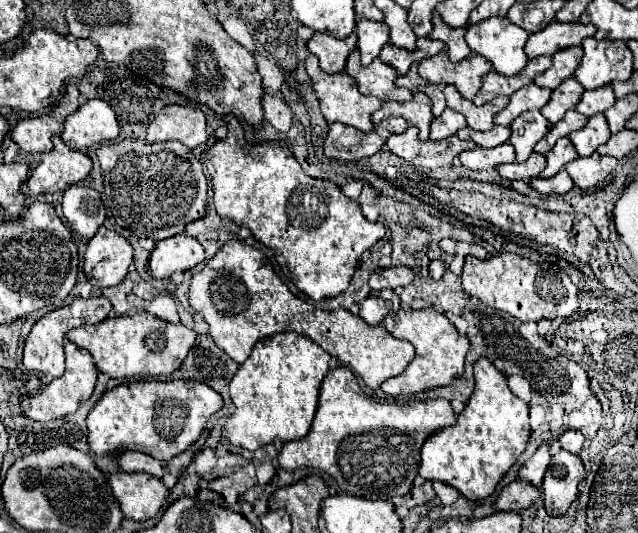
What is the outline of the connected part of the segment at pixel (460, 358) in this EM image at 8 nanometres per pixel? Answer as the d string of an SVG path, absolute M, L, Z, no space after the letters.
M424 308L424 310L398 310L392 312L384 318L384 328L394 336L408 340L416 348L414 360L406 366L406 370L390 380L386 380L380 388L388 396L400 396L400 394L416 394L424 392L428 388L436 386L446 386L454 378L462 376L464 372L464 358L470 348L468 336L462 336L456 326L440 312L434 308Z

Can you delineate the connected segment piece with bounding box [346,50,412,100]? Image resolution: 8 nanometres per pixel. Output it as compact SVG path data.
M354 50L350 56L348 56L348 62L346 62L346 72L356 80L358 84L358 90L362 94L368 94L368 96L376 96L380 100L388 100L388 94L412 94L410 90L406 88L398 88L394 84L398 72L384 64L380 58L376 58L370 66L362 66L360 64L360 54L358 50Z

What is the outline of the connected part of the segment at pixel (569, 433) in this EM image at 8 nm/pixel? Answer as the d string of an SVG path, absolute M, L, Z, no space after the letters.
M566 430L560 436L562 448L568 450L568 452L572 452L572 454L580 454L582 452L582 442L584 442L584 436L578 430Z

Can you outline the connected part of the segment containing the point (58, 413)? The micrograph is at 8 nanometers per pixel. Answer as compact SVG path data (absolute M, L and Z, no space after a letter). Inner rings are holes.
M68 339L64 342L64 352L64 376L60 376L60 378L52 380L50 384L46 384L38 394L22 396L22 402L24 402L24 398L30 398L30 404L34 404L34 402L40 404L40 422L48 422L48 420L54 420L54 418L68 416L68 414L76 412L80 408L80 404L84 404L92 396L96 376L98 376L98 370L96 370L96 366L92 362L92 354L88 354L88 350L76 348L76 344L72 344Z

